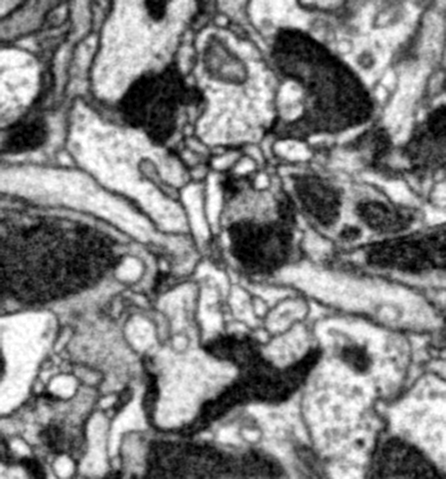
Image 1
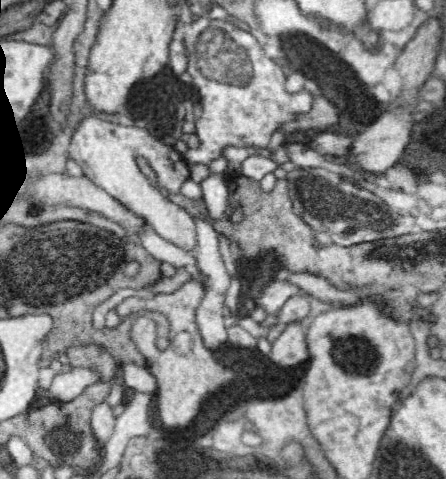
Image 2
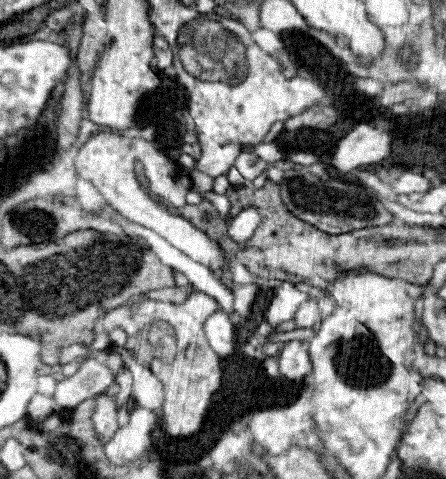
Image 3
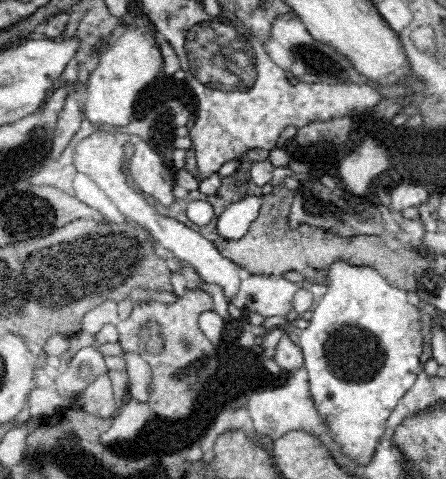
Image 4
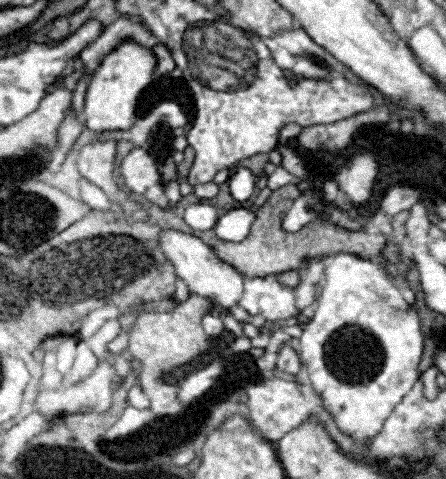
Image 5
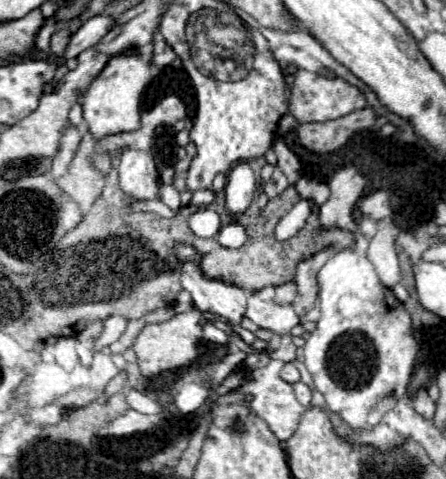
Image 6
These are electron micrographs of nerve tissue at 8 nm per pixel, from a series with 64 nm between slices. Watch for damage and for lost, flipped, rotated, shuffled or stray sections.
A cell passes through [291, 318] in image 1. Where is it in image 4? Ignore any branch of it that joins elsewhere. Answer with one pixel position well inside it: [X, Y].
[303, 300]

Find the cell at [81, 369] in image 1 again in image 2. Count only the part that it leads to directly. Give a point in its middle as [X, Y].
[81, 354]

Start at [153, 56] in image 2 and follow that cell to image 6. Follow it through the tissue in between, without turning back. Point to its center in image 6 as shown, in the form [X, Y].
[112, 107]

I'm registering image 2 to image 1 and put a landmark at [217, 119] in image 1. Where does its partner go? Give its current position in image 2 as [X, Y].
[218, 116]

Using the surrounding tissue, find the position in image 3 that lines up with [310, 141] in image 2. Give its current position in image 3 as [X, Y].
[301, 135]

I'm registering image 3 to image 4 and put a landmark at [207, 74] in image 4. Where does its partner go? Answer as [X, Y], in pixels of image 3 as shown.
[196, 69]

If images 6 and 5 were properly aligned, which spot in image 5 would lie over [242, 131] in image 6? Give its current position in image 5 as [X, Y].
[243, 136]

